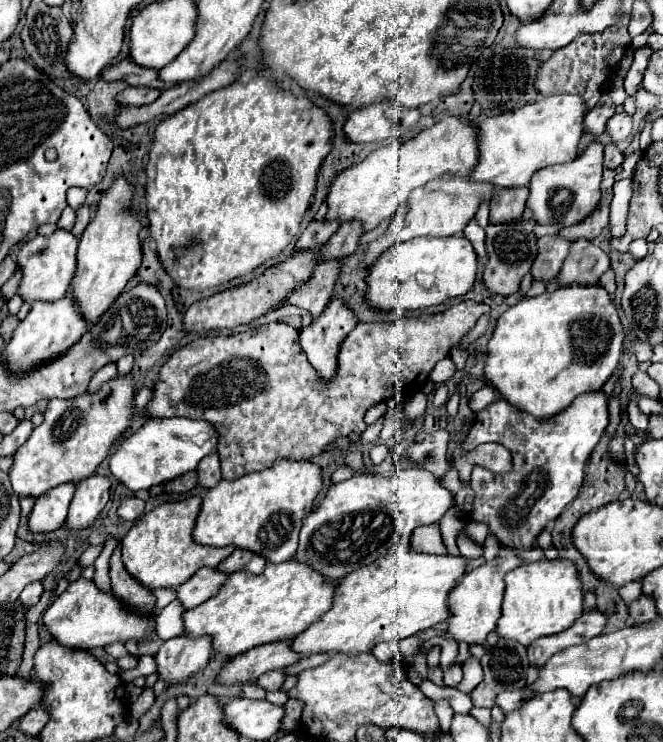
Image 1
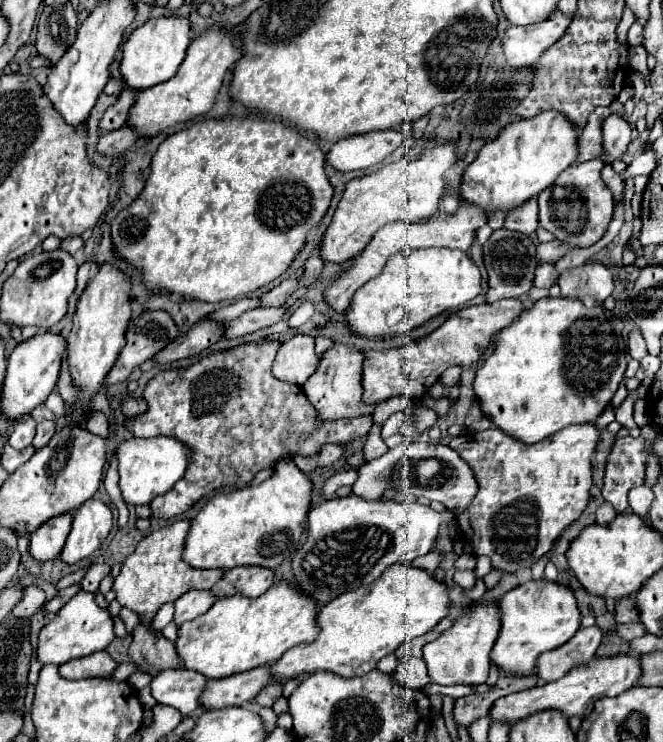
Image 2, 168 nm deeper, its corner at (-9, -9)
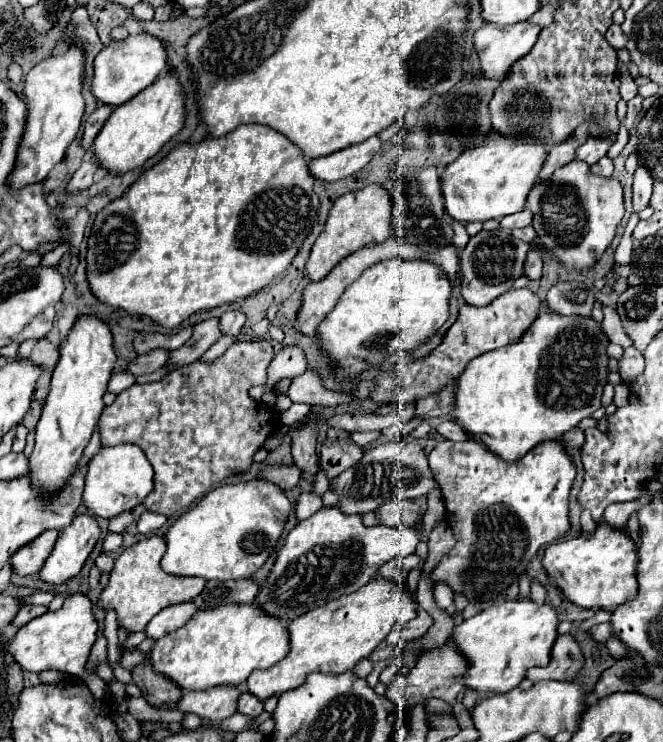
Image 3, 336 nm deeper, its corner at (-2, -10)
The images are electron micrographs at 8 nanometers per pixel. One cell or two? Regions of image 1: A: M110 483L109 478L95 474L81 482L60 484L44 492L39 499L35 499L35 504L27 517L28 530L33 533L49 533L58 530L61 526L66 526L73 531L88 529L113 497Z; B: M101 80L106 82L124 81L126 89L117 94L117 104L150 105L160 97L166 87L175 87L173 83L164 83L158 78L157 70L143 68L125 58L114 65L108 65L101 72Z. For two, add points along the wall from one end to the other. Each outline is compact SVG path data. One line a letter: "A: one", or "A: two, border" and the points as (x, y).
A: two, border (76, 483), (68, 504), (64, 521), (65, 525)
B: two, border (127, 85), (158, 87), (161, 90)

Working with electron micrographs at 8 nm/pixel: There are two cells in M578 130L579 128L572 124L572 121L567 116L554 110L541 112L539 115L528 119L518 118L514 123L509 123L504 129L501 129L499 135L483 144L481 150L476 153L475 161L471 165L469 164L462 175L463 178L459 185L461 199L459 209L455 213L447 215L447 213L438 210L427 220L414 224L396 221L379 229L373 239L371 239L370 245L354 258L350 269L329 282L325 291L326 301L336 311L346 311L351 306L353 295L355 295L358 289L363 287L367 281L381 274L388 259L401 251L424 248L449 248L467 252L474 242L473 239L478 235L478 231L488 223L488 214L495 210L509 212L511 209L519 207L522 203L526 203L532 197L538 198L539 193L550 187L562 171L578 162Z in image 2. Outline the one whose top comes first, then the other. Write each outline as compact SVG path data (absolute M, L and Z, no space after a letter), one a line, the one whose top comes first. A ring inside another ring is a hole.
M554 110L541 112L528 119L518 118L514 123L509 123L501 129L499 135L483 144L481 150L476 153L475 161L467 167L459 185L461 198L476 203L487 214L495 210L509 212L532 197L538 198L539 193L550 187L562 171L578 162L578 130L579 128L572 124L567 116Z
M460 199L459 209L451 215L441 210L434 213L427 220L414 224L407 222L391 222L379 229L371 239L370 245L354 258L350 269L329 282L325 291L326 301L336 311L346 311L351 306L353 295L371 279L382 273L388 259L401 251L424 248L449 248L468 251L478 235L478 231L488 223L488 214L476 203Z

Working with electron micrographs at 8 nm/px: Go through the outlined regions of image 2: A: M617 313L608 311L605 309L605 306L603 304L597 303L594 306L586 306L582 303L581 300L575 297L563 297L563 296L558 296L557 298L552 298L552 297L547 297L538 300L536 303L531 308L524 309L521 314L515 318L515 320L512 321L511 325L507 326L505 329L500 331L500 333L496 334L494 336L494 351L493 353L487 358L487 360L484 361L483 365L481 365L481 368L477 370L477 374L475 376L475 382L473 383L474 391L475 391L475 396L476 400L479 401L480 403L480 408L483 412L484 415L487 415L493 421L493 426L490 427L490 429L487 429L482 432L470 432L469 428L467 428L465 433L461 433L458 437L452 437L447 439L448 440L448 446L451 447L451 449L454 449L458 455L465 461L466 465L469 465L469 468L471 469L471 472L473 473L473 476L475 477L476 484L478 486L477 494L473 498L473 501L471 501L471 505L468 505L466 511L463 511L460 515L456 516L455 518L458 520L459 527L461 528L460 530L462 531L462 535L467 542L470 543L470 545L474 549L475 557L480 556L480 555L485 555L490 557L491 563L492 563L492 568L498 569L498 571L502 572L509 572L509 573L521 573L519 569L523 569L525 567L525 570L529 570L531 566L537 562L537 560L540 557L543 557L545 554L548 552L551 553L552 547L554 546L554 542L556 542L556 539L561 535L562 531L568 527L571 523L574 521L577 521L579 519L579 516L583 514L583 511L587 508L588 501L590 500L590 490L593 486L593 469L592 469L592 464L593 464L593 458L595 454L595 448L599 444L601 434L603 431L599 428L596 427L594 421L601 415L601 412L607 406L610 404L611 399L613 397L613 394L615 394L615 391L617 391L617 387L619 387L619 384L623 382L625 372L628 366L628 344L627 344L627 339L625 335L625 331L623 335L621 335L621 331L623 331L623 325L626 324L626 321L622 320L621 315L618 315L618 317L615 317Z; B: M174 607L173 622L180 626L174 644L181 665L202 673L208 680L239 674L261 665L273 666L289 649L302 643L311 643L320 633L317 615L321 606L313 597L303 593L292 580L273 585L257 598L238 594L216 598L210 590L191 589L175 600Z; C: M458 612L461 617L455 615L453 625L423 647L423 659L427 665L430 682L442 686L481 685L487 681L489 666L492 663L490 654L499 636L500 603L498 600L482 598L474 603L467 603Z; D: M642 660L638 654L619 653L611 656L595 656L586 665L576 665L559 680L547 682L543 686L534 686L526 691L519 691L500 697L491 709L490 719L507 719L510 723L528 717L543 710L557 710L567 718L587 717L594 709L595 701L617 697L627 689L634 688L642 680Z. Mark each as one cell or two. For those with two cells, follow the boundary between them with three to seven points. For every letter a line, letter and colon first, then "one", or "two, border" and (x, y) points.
A: two, border (593, 422), (578, 422), (564, 426), (532, 443), (526, 443), (513, 434), (493, 426)
B: two, border (216, 598), (205, 612), (190, 620), (186, 620), (180, 626)
C: one
D: one

